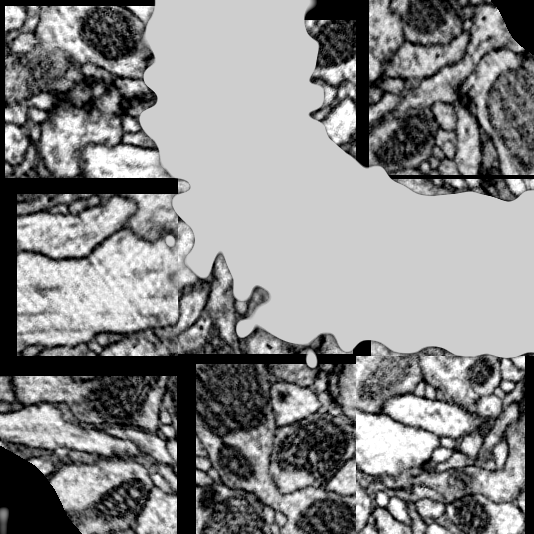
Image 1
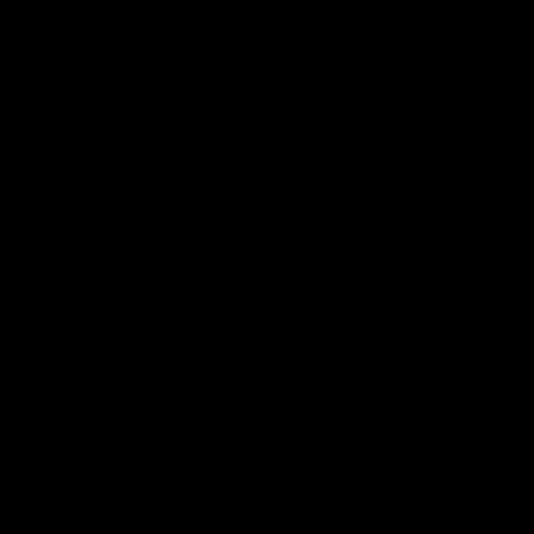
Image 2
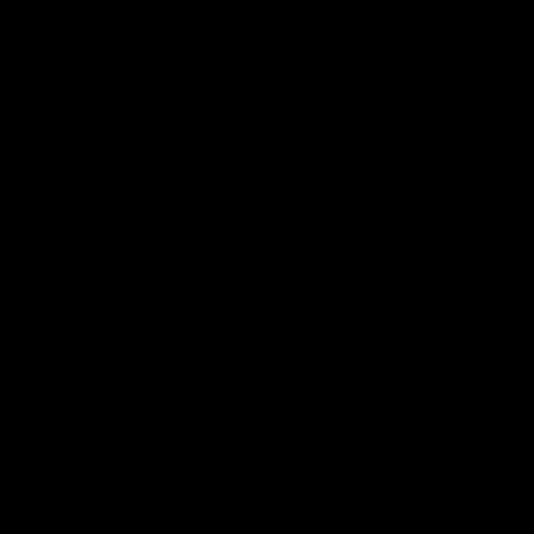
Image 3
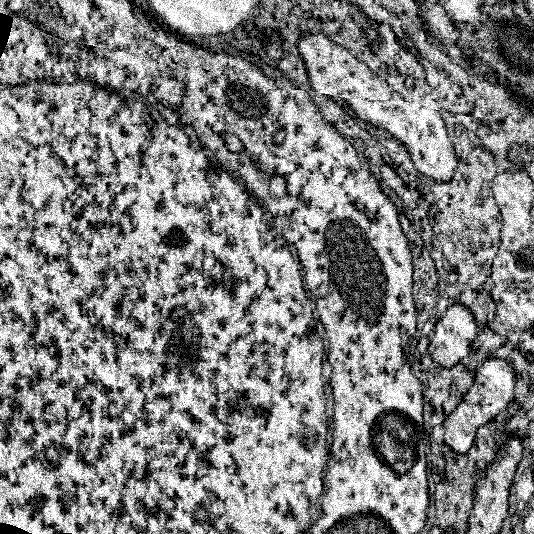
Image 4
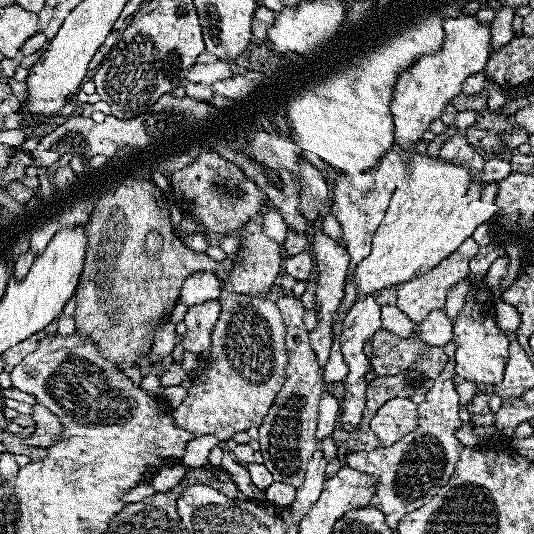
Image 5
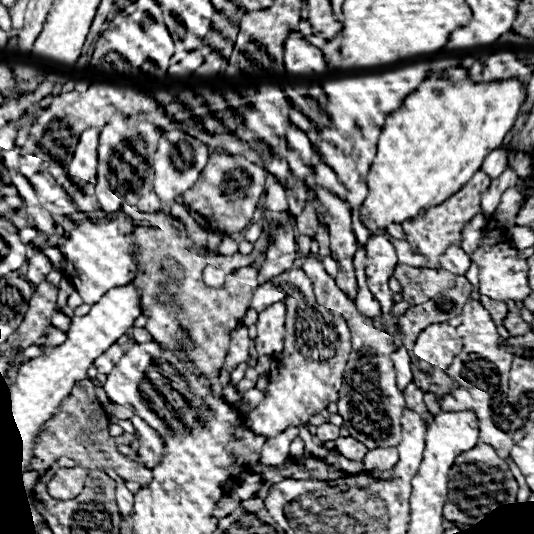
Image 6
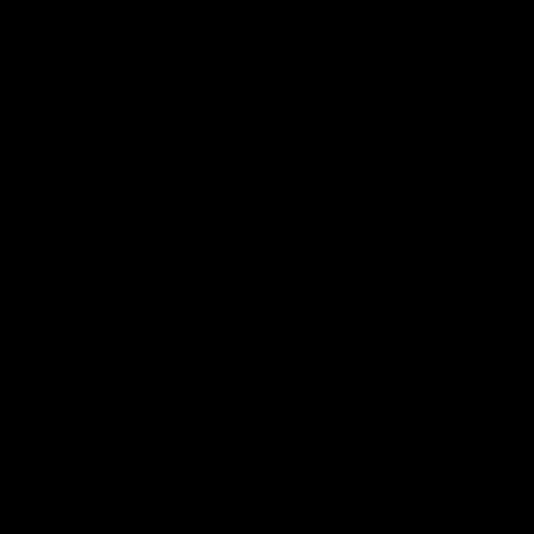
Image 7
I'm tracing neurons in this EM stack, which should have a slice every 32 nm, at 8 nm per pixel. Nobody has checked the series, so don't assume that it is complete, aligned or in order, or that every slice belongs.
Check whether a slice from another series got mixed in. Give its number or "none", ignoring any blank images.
4

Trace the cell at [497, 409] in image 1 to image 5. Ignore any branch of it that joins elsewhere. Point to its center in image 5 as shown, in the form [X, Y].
[17, 354]

